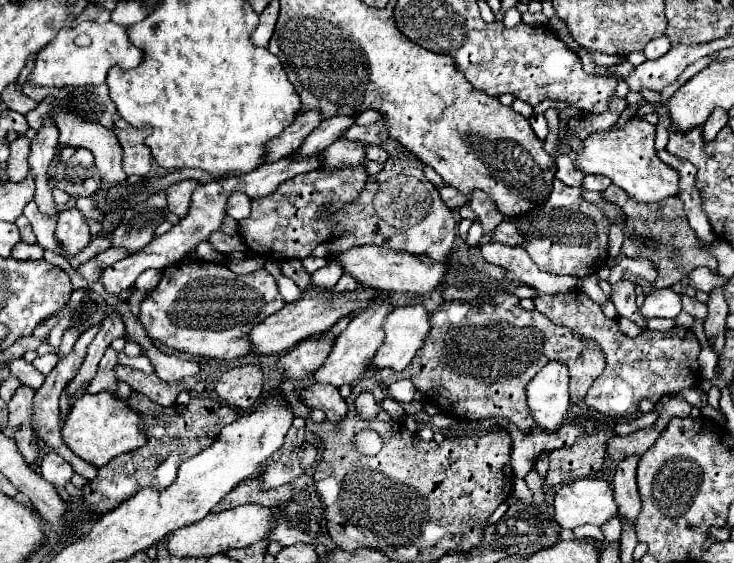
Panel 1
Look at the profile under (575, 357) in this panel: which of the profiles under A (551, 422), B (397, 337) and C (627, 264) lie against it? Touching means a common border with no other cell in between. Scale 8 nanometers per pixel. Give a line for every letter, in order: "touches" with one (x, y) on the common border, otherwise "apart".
A: touches (534, 376)
B: touches (416, 352)
C: apart

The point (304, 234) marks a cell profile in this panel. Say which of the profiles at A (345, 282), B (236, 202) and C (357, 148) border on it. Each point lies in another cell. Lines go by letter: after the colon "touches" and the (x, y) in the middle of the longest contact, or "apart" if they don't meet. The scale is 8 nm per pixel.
A: apart
B: touches (250, 211)
C: touches (343, 167)

